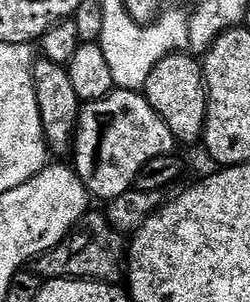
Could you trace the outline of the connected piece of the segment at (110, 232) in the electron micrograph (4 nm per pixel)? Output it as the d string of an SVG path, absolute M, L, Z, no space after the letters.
M86 212L84 218L70 232L65 245L54 247L40 256L35 263L36 274L46 280L70 277L73 279L117 281L123 275L123 263L127 255L127 241L122 232L114 229L106 214Z

